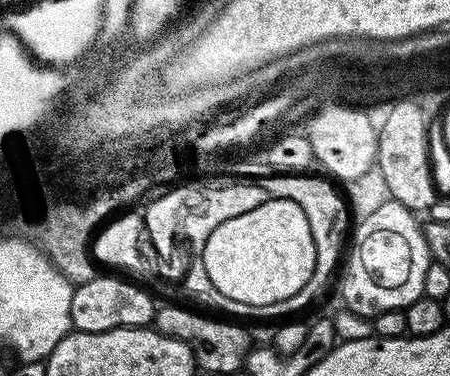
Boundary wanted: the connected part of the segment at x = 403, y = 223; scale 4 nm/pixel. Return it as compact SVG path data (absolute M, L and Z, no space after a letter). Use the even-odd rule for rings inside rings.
M388 199L373 214L360 220L356 229L354 226L345 257L347 270L343 273L342 304L347 311L373 319L385 311L405 310L423 296L425 271L433 258L427 246L424 226L421 221L419 225L418 219L401 203Z

